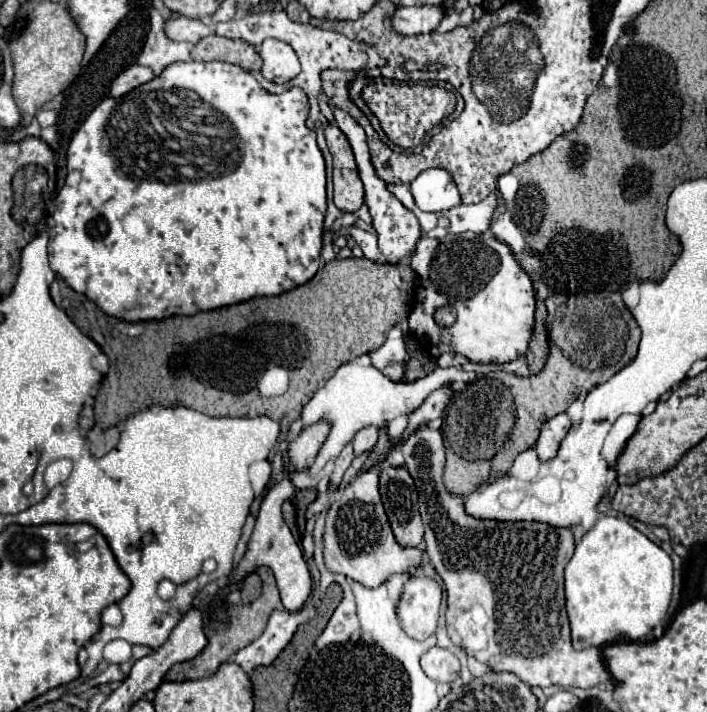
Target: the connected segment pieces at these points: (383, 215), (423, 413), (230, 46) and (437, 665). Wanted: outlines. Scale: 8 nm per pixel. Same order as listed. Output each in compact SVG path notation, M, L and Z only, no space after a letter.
M333 106L333 116L335 116L337 126L343 130L343 134L347 136L347 140L349 140L349 144L353 148L353 154L355 154L355 160L357 160L357 168L359 168L359 174L361 174L361 180L363 180L363 186L365 186L365 204L369 206L369 214L373 218L373 228L375 228L377 238L379 238L379 250L381 250L381 254L385 256L385 260L389 264L399 264L403 258L409 258L409 254L415 252L417 240L421 238L419 220L415 218L413 212L409 212L387 190L385 182L375 176L375 170L371 166L371 160L369 160L369 146L367 146L367 138L365 138L363 128L347 112L343 112L343 110L339 110L335 106Z
M445 384L443 388L431 392L431 396L427 396L427 400L421 404L421 408L417 408L415 412L409 414L409 426L403 432L403 438L407 438L415 428L441 418L443 410L445 410L445 406L447 406L447 402L451 398L451 394L453 394L451 384Z
M207 36L201 42L197 42L195 48L191 50L191 58L197 62L211 62L211 60L227 62L241 66L243 70L249 72L261 68L261 58L251 44L243 40L227 40L221 36Z
M433 646L427 654L423 654L421 668L435 682L451 682L459 678L459 672L461 672L461 664L457 656L439 646Z

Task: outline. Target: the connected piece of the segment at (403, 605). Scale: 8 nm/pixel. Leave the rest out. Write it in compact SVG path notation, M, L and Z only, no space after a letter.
M425 574L411 576L403 584L403 596L397 604L401 628L415 640L429 638L437 628L439 606L441 586Z

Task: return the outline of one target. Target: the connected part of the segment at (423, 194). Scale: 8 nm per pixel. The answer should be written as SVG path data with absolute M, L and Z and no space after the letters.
M429 168L411 182L415 204L425 212L445 212L461 204L453 178L443 168Z

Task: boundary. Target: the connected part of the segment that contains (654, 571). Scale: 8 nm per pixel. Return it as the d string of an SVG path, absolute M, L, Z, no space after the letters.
M599 516L595 526L583 534L577 542L573 558L565 566L565 596L567 614L571 622L573 648L581 650L587 646L605 646L613 642L641 642L645 636L663 624L671 602L673 590L673 562L671 558L653 544L645 534L633 528L625 518Z

